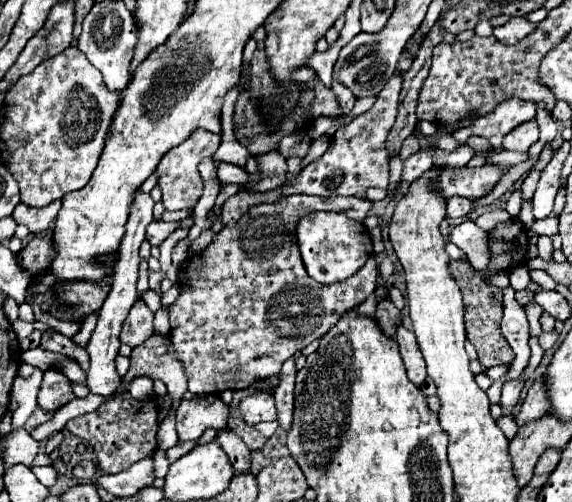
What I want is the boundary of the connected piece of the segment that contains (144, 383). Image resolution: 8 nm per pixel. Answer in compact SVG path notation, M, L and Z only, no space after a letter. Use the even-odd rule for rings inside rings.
M137 377L129 383L129 393L139 399L139 401L145 401L145 399L151 399L153 397L153 379L149 377Z

